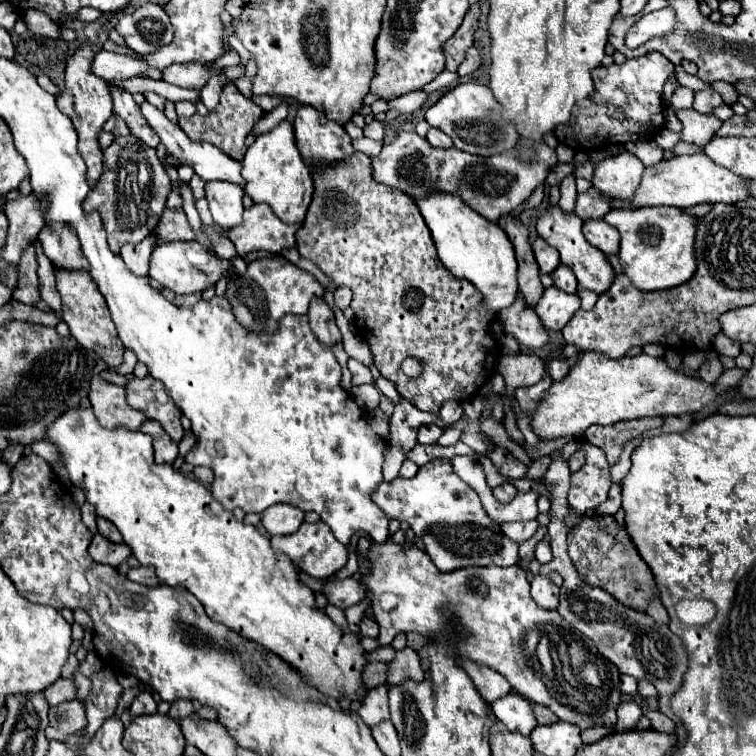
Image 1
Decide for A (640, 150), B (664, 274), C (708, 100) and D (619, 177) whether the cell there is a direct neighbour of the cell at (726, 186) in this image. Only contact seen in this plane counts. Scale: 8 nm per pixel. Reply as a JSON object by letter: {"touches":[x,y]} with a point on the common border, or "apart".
{"A":{"touches":[654,164]},"B":{"touches":[650,205]},"C":"apart","D":{"touches":[635,193]}}

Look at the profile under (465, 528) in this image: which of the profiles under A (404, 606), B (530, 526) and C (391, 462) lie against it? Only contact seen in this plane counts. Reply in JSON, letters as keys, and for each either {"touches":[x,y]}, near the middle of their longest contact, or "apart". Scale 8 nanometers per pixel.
{"A":{"touches":[464,566]},"B":{"touches":[508,536]},"C":{"touches":[391,480]}}

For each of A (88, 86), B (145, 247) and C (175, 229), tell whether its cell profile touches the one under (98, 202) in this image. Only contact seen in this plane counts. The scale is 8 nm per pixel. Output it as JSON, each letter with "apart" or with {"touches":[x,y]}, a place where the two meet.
{"A":{"touches":[102,168]},"B":{"touches":[134,243]},"C":{"touches":[159,219]}}

